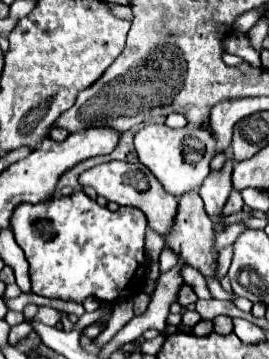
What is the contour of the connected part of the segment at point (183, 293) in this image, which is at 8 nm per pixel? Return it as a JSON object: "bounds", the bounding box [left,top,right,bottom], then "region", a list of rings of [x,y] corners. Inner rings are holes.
{"bounds":[179,284,197,306],"region":[[[184,284],[179,290],[179,304],[181,306],[189,306],[197,302],[197,294],[193,292],[192,288]]]}

